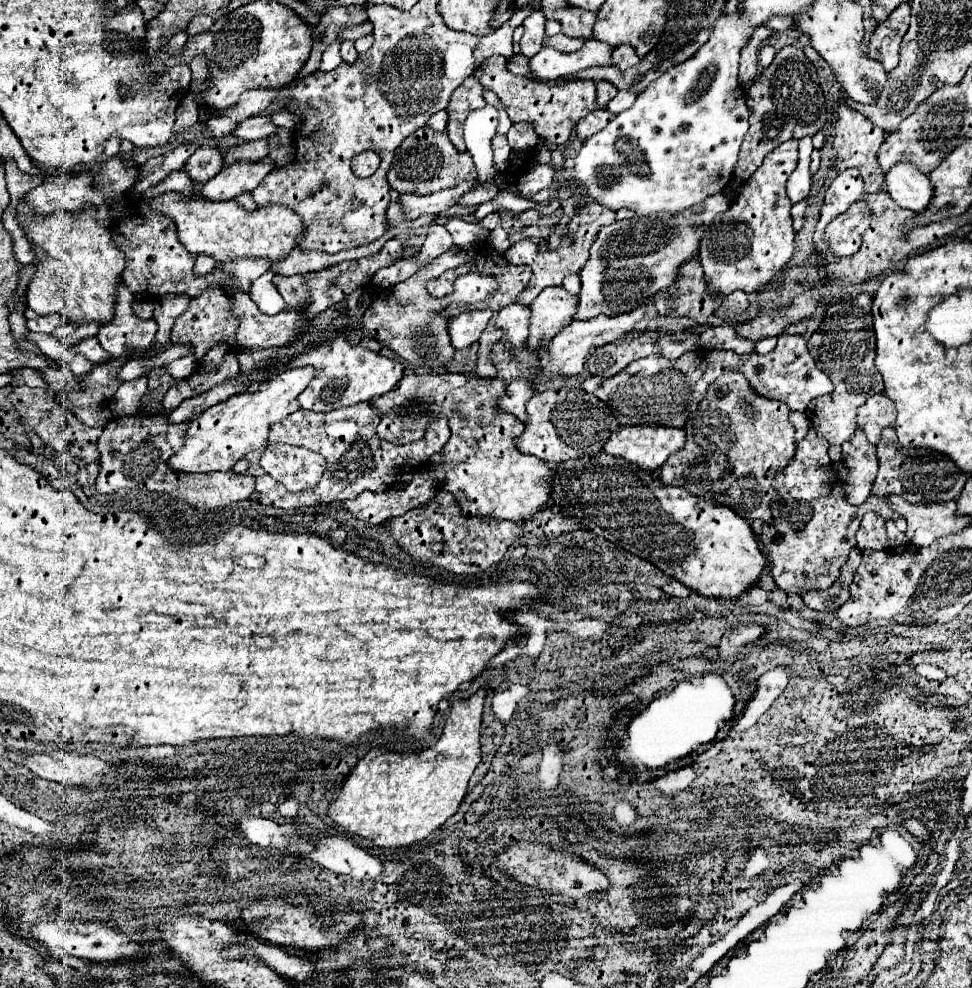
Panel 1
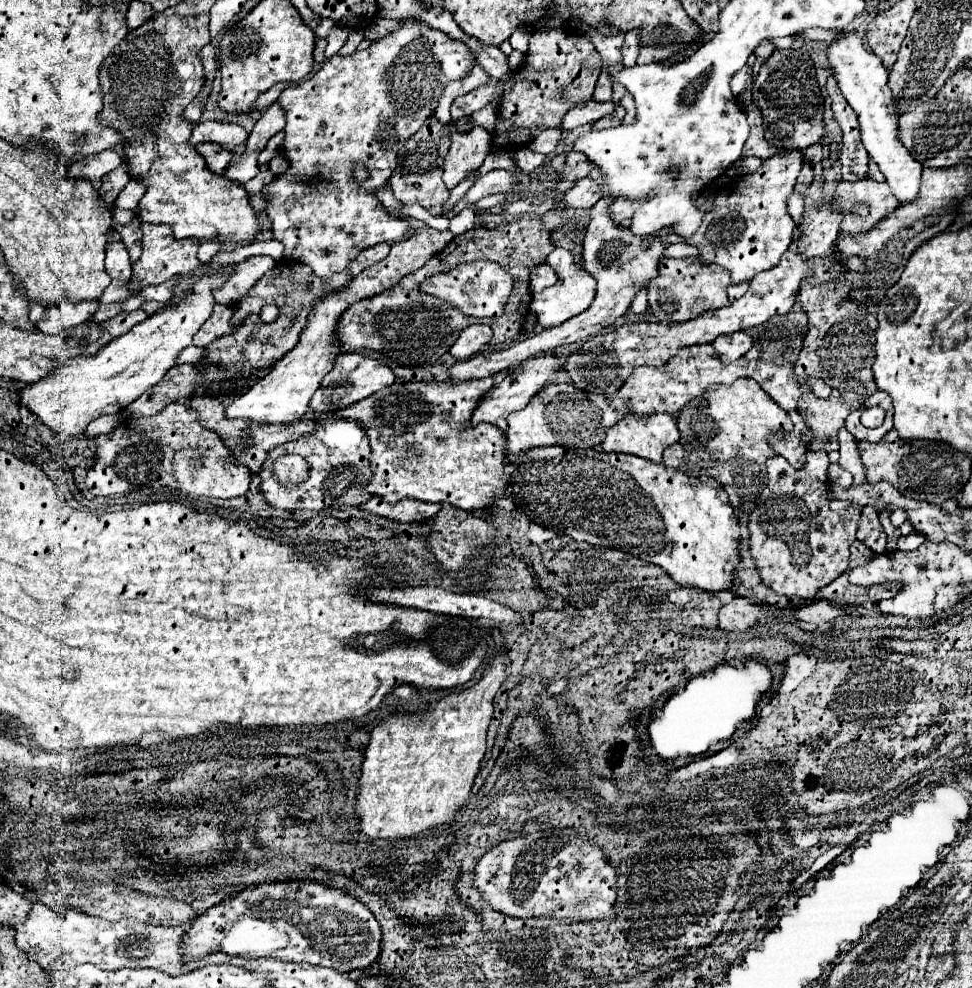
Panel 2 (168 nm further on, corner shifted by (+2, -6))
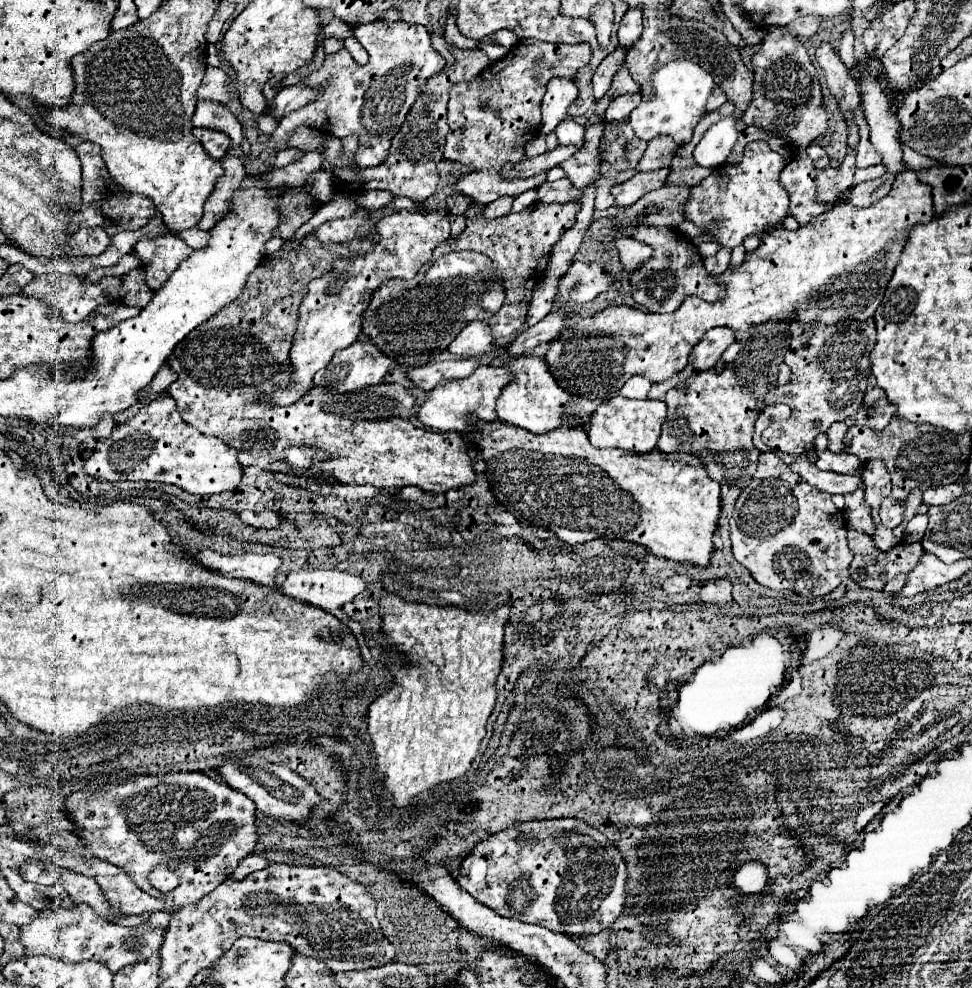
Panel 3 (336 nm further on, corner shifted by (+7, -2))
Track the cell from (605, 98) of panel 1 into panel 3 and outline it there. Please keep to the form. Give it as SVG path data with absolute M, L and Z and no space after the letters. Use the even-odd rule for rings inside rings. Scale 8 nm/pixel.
M616 49L614 53L610 53L600 65L598 69L594 71L594 77L592 77L592 87L594 87L594 97L596 101L602 99L602 95L610 89L610 81L618 69L618 65L624 61L626 57L626 49Z

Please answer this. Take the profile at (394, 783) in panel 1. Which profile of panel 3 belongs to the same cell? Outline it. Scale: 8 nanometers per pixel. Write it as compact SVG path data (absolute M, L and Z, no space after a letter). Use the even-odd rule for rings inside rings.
M386 595L380 603L380 615L382 615L382 629L384 633L390 637L390 643L398 647L398 651L406 653L408 661L412 663L412 667L408 669L402 669L400 665L392 665L390 671L394 673L394 687L390 687L388 691L384 691L372 705L370 705L370 711L368 711L368 735L372 739L372 745L374 745L374 755L376 755L376 773L378 777L382 779L384 783L384 789L392 793L392 803L396 809L402 809L402 807L408 807L410 799L416 797L418 793L422 791L428 791L440 783L448 783L448 781L454 781L454 779L460 779L466 775L466 771L470 769L470 763L474 761L474 757L478 755L478 749L480 749L480 741L484 739L486 735L486 721L494 709L494 703L496 703L496 689L494 689L494 683L496 683L496 677L500 673L500 665L502 665L502 645L504 645L504 627L508 623L508 607L500 607L492 613L470 613L470 611L464 611L460 607L452 607L452 605L446 605L446 607L438 607L438 605L424 605L424 603L406 603L402 601L398 595Z

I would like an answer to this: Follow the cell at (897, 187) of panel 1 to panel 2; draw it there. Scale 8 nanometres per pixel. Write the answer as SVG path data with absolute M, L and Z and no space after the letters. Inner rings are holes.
M845 33L843 39L835 41L827 49L827 57L831 61L831 69L837 75L839 89L847 103L853 107L853 111L859 117L859 129L863 145L869 153L869 157L879 165L881 173L885 175L891 191L895 197L905 203L913 201L919 193L919 181L921 181L921 169L923 165L911 157L911 153L901 145L899 141L899 115L893 107L891 89L887 85L887 69L879 61L877 55L869 53L857 33Z

